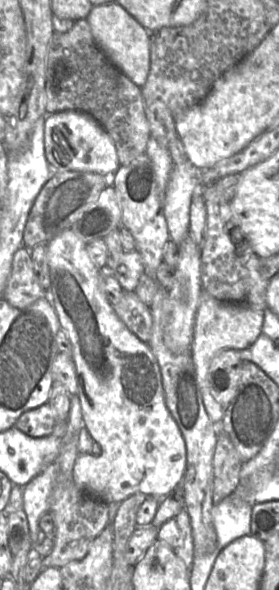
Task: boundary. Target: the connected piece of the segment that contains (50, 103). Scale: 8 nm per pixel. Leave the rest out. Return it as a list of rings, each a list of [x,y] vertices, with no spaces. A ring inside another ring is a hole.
[[[87,19],[76,21],[68,32],[54,32],[46,59],[45,93],[45,111],[47,114],[76,110],[86,112],[97,120],[112,138],[120,166],[129,164],[139,155],[146,152],[151,135],[141,88],[117,68],[100,49],[94,40]]]

